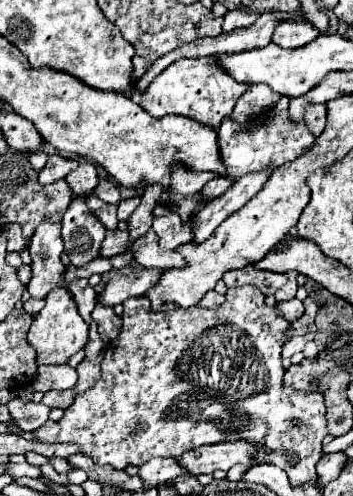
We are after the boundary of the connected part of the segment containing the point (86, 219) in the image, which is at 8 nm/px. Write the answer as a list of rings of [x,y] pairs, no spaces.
[[[73,198],[63,220],[65,252],[71,256],[71,264],[83,266],[99,256],[101,242],[105,240],[105,226],[87,208],[85,198]]]

